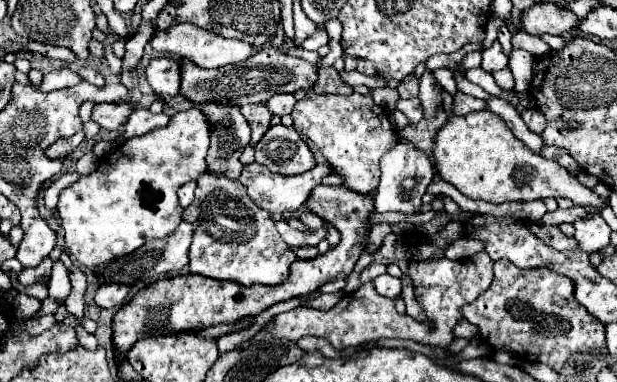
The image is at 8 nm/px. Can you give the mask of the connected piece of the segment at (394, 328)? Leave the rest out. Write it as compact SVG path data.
M484 250L474 254L474 258L468 258L468 260L430 258L430 260L410 262L410 278L418 280L418 306L424 310L432 326L408 314L398 314L394 310L394 302L390 298L376 294L372 282L368 282L360 286L354 294L344 296L328 312L300 306L290 312L278 314L274 322L270 322L264 330L260 330L250 340L250 344L260 342L260 340L272 340L272 338L286 338L286 340L298 342L302 336L320 336L320 338L326 338L338 350L348 348L348 346L358 346L358 344L378 340L378 338L406 338L420 344L448 348L454 340L454 326L464 320L462 308L466 304L472 304L492 284L494 280L492 266L494 266L494 260L490 260L490 256Z

